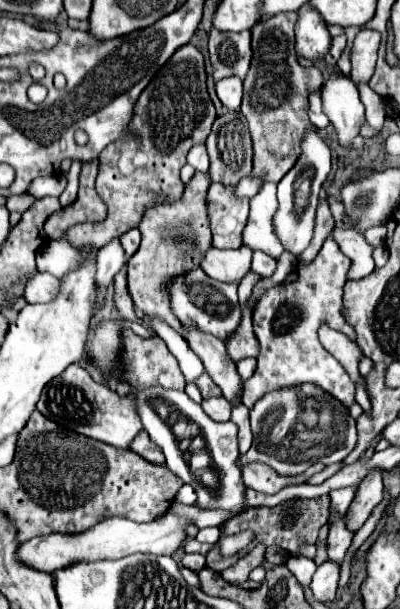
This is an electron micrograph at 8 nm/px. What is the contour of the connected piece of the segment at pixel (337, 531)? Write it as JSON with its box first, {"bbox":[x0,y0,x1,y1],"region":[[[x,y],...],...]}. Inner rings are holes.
{"bbox":[328,516,354,564],"region":[[[342,516],[336,518],[336,522],[332,524],[330,534],[328,534],[328,558],[340,564],[346,556],[346,550],[352,544],[352,538],[354,538],[354,532],[344,526]]]}

